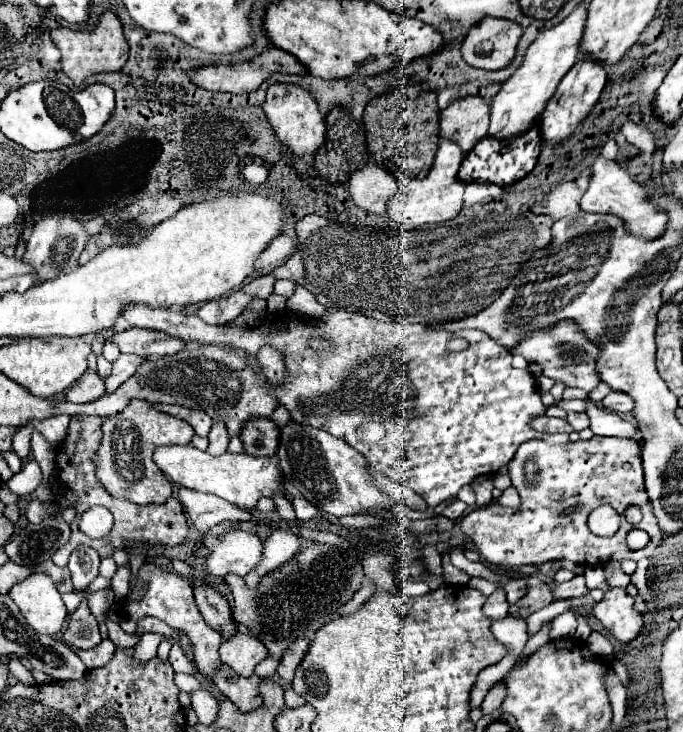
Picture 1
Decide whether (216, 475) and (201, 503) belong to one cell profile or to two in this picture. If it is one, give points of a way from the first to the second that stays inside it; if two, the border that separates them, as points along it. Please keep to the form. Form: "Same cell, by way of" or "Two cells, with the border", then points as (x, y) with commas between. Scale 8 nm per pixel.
Two cells, with the border (179, 487), (213, 494), (232, 504), (237, 504), (240, 508), (256, 512)

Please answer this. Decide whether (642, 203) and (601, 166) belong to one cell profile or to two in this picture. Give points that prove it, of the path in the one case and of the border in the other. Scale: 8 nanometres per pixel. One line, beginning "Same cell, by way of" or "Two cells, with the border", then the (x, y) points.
Same cell, by way of (621, 183)

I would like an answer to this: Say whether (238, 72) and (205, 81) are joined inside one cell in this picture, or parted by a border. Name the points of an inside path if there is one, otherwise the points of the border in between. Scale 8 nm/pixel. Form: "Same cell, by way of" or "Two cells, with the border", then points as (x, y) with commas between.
Same cell, by way of (221, 75)

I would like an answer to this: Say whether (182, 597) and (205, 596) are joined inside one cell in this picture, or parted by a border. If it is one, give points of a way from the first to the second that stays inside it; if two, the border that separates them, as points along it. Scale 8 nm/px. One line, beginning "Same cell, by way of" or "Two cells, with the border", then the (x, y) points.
Two cells, with the border (194, 586), (193, 593), (200, 614), (202, 614), (206, 624), (216, 630), (223, 641)

